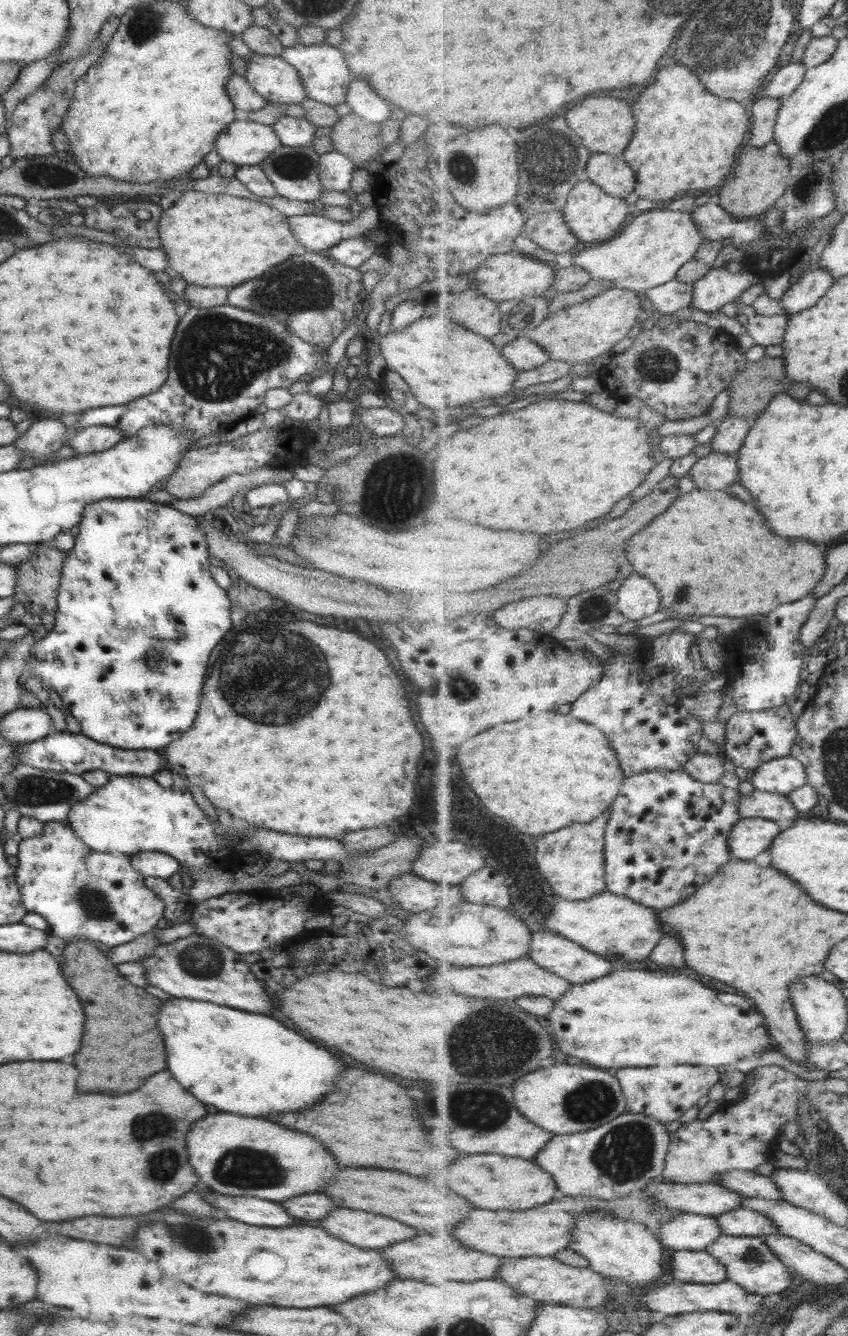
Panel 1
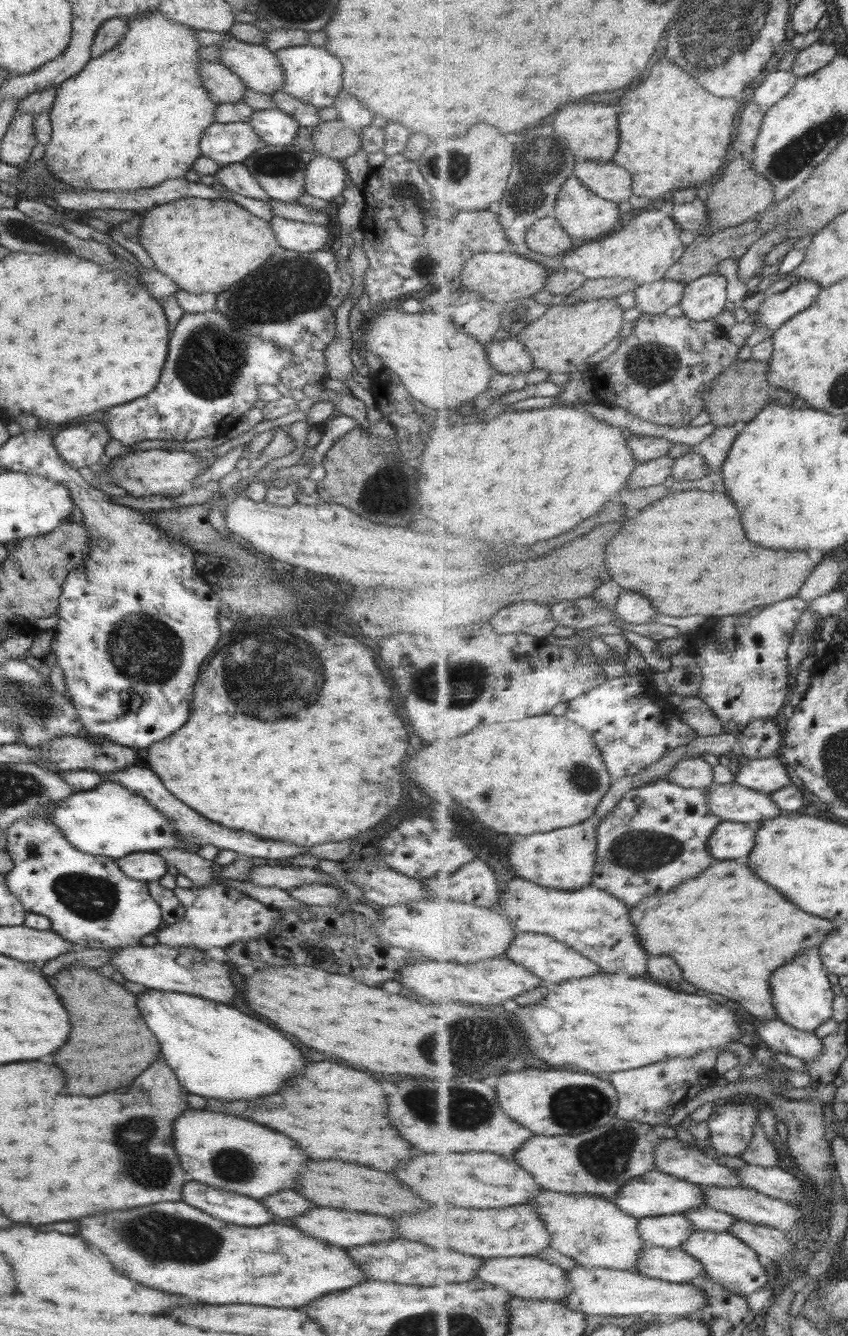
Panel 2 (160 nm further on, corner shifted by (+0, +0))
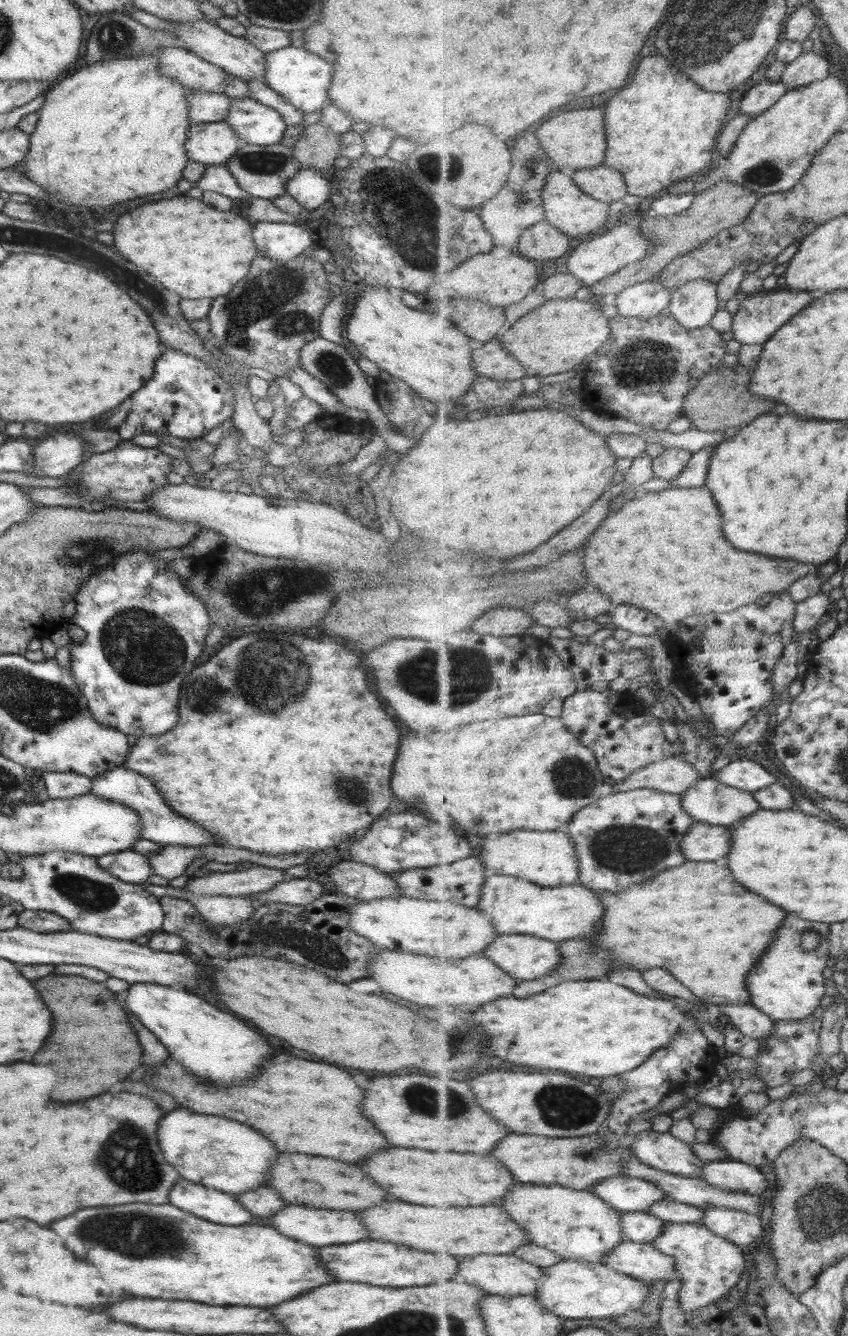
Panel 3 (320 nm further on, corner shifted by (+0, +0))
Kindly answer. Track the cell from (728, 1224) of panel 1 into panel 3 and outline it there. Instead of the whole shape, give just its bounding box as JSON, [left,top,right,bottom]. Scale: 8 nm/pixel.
[649,1199,704,1223]

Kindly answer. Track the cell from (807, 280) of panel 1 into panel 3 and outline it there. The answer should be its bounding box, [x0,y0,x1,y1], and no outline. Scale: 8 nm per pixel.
[732,289,813,345]

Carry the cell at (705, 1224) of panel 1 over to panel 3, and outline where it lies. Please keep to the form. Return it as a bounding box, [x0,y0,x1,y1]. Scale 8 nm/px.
[620,1211,668,1242]

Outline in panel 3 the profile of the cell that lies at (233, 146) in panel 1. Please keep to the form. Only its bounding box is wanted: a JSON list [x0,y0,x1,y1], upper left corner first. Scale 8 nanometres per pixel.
[185,121,242,165]

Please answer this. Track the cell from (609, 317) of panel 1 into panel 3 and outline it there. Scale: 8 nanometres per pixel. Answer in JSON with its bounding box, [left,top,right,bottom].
[499,298,612,377]

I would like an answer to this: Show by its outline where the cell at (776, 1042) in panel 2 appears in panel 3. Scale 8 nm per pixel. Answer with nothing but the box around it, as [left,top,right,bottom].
[719,1004,774,1039]

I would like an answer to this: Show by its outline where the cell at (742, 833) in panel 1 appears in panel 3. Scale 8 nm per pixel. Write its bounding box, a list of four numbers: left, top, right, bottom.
[681,821,733,863]

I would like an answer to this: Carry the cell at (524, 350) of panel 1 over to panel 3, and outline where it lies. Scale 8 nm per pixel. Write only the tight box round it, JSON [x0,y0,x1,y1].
[473,339,528,381]

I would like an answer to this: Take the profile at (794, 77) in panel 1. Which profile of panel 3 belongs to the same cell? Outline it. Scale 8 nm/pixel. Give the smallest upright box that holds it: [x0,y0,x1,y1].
[739,80,789,115]

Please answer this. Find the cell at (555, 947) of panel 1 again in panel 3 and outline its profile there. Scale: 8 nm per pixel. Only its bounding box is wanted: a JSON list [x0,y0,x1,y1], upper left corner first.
[482,933,563,981]

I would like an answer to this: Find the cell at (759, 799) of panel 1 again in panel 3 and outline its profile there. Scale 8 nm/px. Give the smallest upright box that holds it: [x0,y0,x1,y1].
[682,776,763,827]

